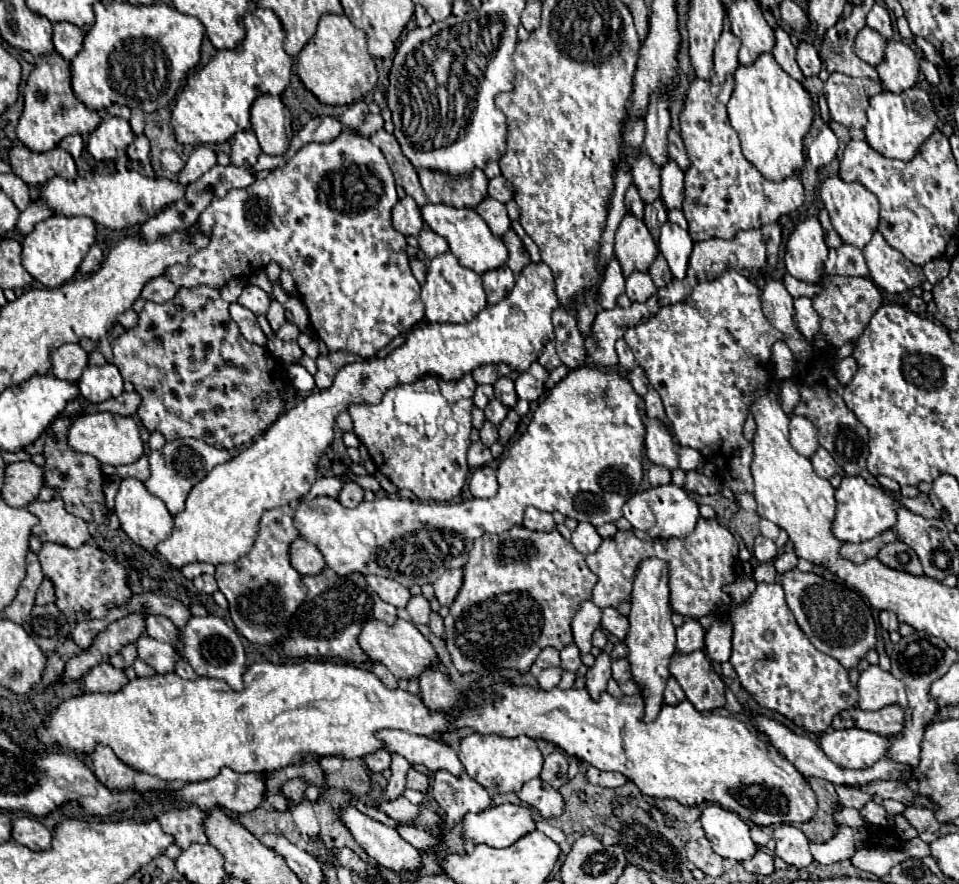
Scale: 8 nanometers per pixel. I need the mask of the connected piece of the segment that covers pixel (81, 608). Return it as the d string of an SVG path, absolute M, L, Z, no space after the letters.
M44 542L38 552L44 576L52 580L56 590L56 606L68 618L68 622L84 622L102 618L110 608L124 606L132 592L126 584L126 570L104 550L84 544L80 548L68 548L54 542Z

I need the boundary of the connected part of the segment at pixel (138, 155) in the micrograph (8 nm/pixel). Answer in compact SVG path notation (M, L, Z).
M138 134L138 136L134 138L134 142L127 147L126 152L130 160L146 162L146 158L148 158L148 152L150 152L148 138L146 138L144 134Z

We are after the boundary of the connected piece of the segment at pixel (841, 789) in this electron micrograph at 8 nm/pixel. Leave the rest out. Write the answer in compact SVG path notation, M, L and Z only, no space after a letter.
M834 786L834 788L840 798L840 804L850 808L862 808L868 800L872 800L872 796L860 788L848 788L848 786Z

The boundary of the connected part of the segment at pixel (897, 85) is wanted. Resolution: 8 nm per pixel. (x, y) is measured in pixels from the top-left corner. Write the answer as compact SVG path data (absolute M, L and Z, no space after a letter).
M890 40L886 46L886 56L884 60L876 66L880 82L884 90L900 94L908 88L912 88L918 80L920 68L914 52L906 42L896 42Z

